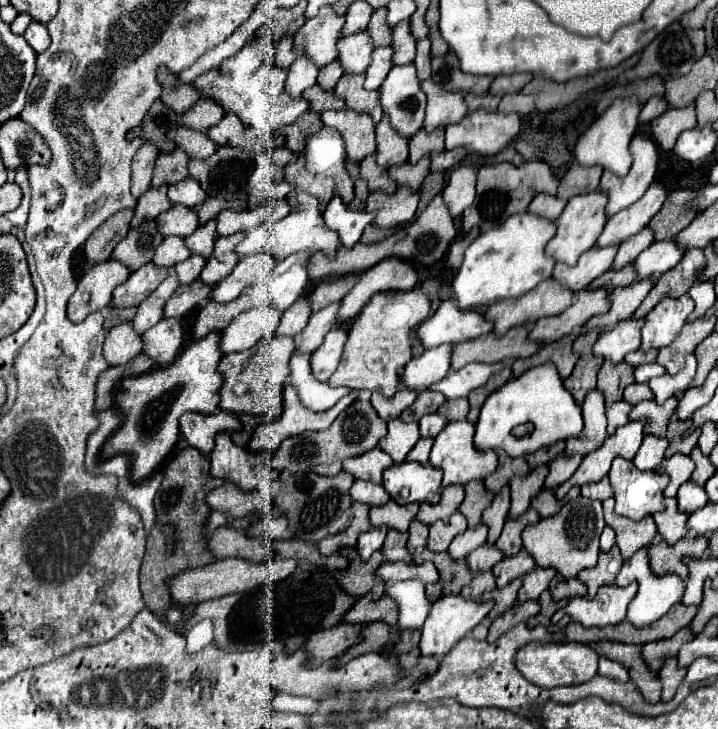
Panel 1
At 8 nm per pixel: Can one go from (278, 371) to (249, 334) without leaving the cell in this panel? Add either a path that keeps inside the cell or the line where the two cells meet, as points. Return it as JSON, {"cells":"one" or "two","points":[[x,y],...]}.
{"cells":"two","points":[[223,356],[252,349],[252,346],[255,346],[256,342],[259,342],[262,338],[276,335]]}

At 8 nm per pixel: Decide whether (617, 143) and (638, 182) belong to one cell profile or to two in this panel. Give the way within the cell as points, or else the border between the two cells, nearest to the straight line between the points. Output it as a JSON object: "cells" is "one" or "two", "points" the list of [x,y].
{"cells":"two","points":[[603,171],[609,170],[618,178],[625,178],[628,175],[633,160],[629,147],[633,137],[637,134]]}

